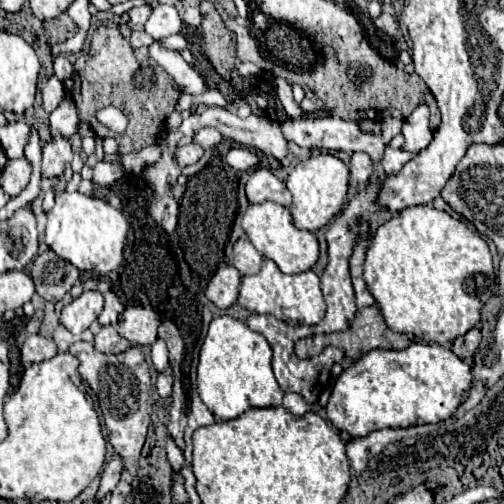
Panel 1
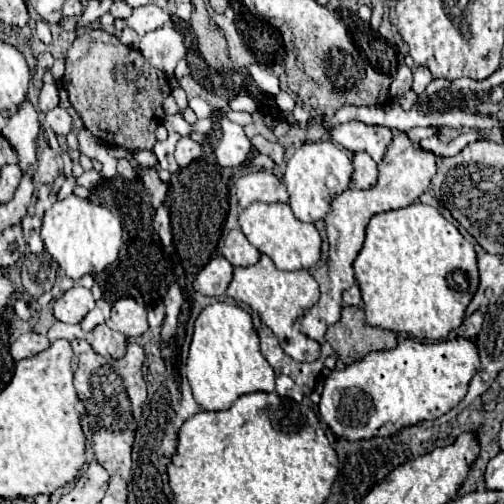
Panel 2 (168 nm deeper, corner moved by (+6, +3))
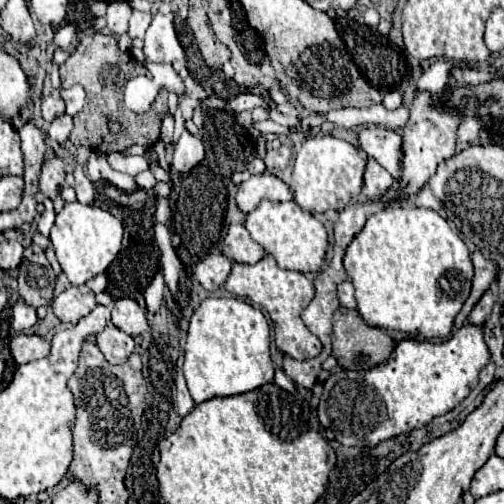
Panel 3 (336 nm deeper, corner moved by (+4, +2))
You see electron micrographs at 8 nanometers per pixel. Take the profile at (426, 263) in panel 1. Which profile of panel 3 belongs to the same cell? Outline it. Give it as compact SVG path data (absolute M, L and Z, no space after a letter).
M412 204L388 206L372 214L348 244L344 268L356 288L358 312L368 326L400 330L424 340L450 334L474 276L470 250L450 224L438 212Z

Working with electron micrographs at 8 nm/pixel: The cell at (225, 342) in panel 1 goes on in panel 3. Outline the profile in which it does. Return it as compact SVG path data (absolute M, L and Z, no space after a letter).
M206 298L190 318L182 370L196 404L214 396L244 394L272 382L270 328L264 314L238 298Z

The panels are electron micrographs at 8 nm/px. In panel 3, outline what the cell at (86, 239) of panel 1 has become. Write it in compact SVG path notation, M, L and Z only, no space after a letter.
M80 202L64 204L50 230L50 242L70 284L80 286L102 274L122 249L123 232L122 221L98 206L84 206Z

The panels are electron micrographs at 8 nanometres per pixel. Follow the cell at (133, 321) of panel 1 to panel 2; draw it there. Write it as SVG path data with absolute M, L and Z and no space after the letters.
M126 297L112 305L112 327L126 337L140 337L148 331L148 315L146 307L138 305L134 299Z

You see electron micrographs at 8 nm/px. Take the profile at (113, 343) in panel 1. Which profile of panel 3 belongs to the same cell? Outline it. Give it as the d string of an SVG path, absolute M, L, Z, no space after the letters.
M106 326L96 336L96 344L110 364L124 364L130 358L130 354L134 352L132 336L124 334L116 326Z

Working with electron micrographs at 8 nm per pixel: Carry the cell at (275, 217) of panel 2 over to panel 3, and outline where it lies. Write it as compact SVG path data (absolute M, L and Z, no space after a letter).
M264 200L258 204L254 212L246 216L244 224L250 232L250 236L268 252L274 256L280 268L284 270L298 270L298 272L316 272L320 270L326 248L328 248L328 232L324 224L314 218L310 212L304 212L294 200L288 202L270 202Z

